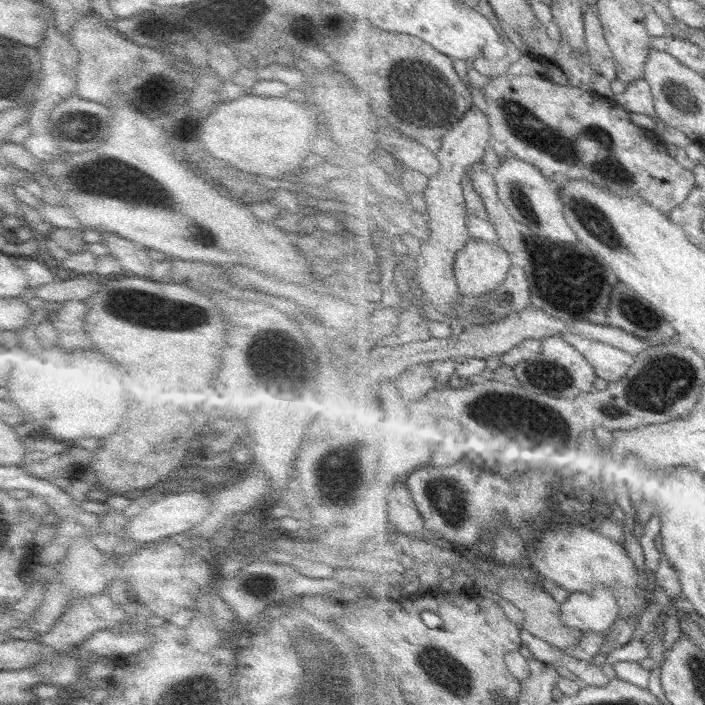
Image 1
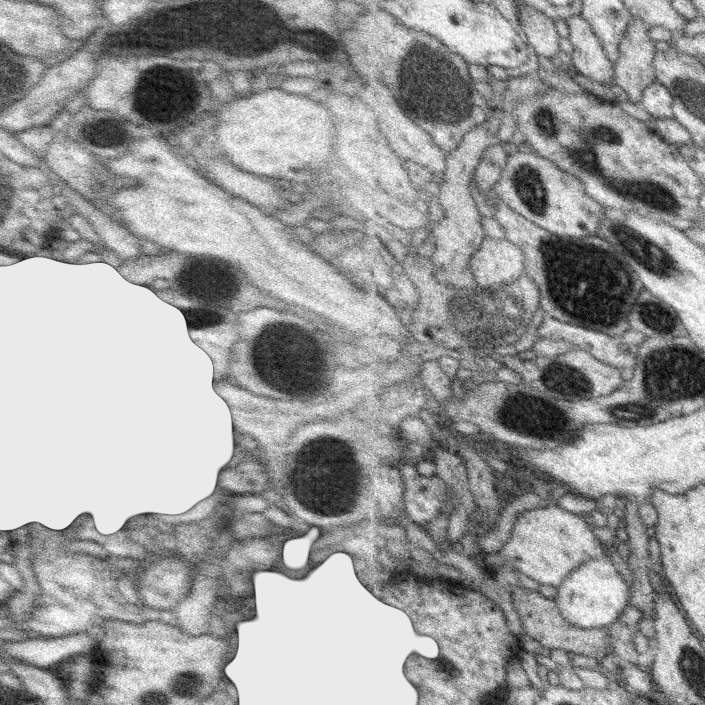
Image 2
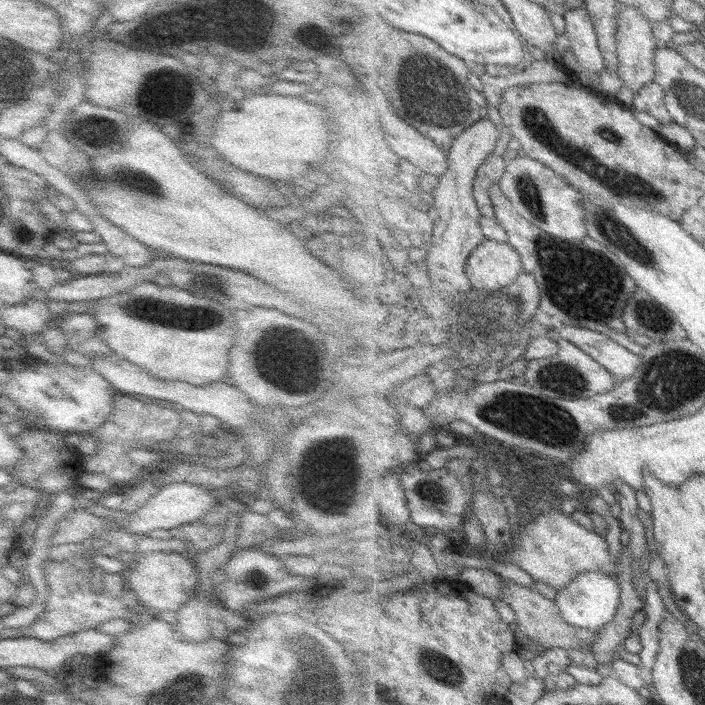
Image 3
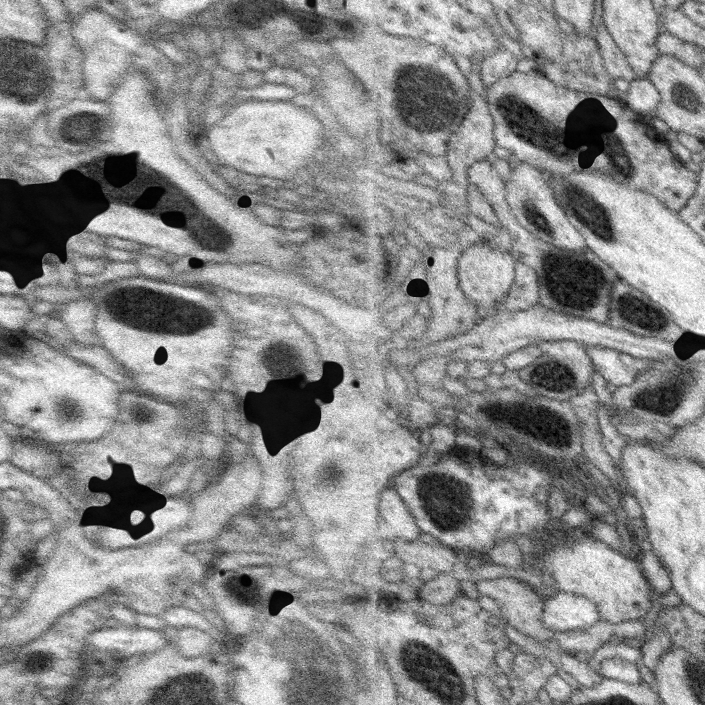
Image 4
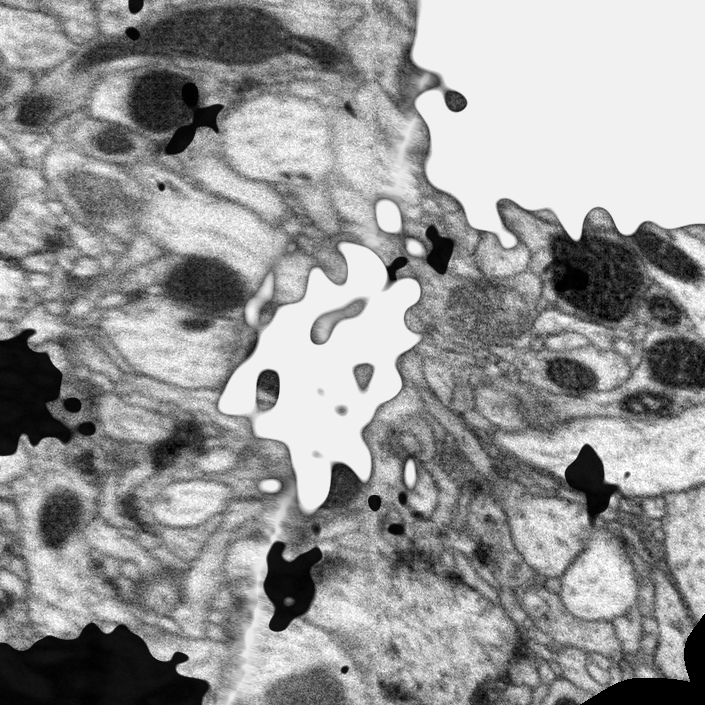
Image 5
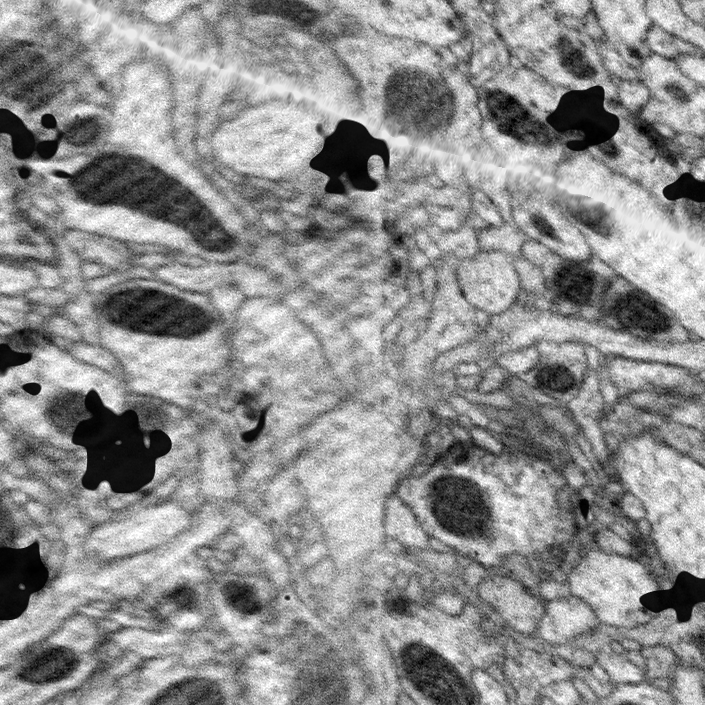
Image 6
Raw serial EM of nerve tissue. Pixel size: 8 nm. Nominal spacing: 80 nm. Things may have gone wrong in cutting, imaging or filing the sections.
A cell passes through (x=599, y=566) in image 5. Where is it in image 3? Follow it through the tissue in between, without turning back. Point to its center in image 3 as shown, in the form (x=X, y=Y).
(x=593, y=600)

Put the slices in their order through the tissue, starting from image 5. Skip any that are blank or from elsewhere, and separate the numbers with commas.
5, 2, 3, 1, 4, 6

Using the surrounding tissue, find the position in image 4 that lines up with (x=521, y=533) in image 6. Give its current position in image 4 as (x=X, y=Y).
(x=515, y=530)

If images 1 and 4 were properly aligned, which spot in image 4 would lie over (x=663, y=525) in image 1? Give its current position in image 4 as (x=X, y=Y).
(x=654, y=524)

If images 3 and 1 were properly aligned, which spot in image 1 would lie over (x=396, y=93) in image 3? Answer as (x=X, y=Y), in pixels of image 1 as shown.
(x=387, y=91)

